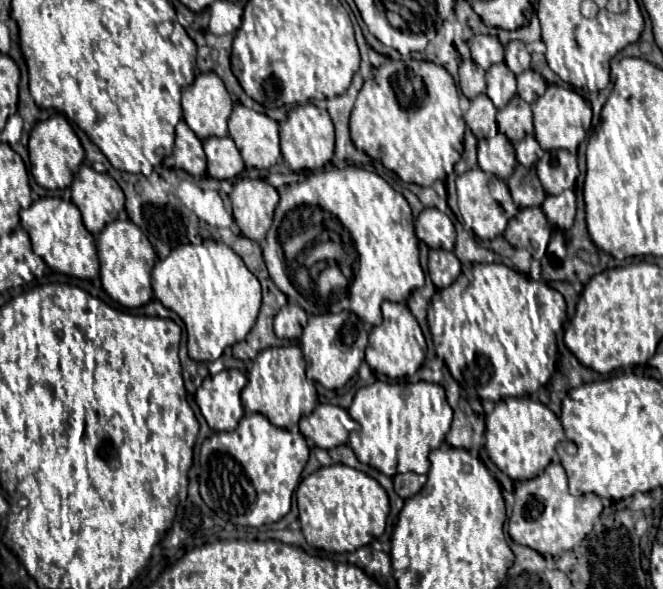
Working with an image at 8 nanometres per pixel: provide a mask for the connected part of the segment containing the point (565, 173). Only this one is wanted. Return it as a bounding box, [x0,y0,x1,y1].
[536,149,580,195]

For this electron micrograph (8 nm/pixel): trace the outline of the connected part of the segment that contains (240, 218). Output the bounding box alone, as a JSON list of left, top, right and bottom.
[230,179,278,241]

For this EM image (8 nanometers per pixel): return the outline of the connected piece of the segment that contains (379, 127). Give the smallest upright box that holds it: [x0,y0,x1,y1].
[350,61,466,187]

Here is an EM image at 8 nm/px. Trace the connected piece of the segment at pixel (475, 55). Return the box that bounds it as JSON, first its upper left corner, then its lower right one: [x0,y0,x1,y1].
[468,35,504,71]

